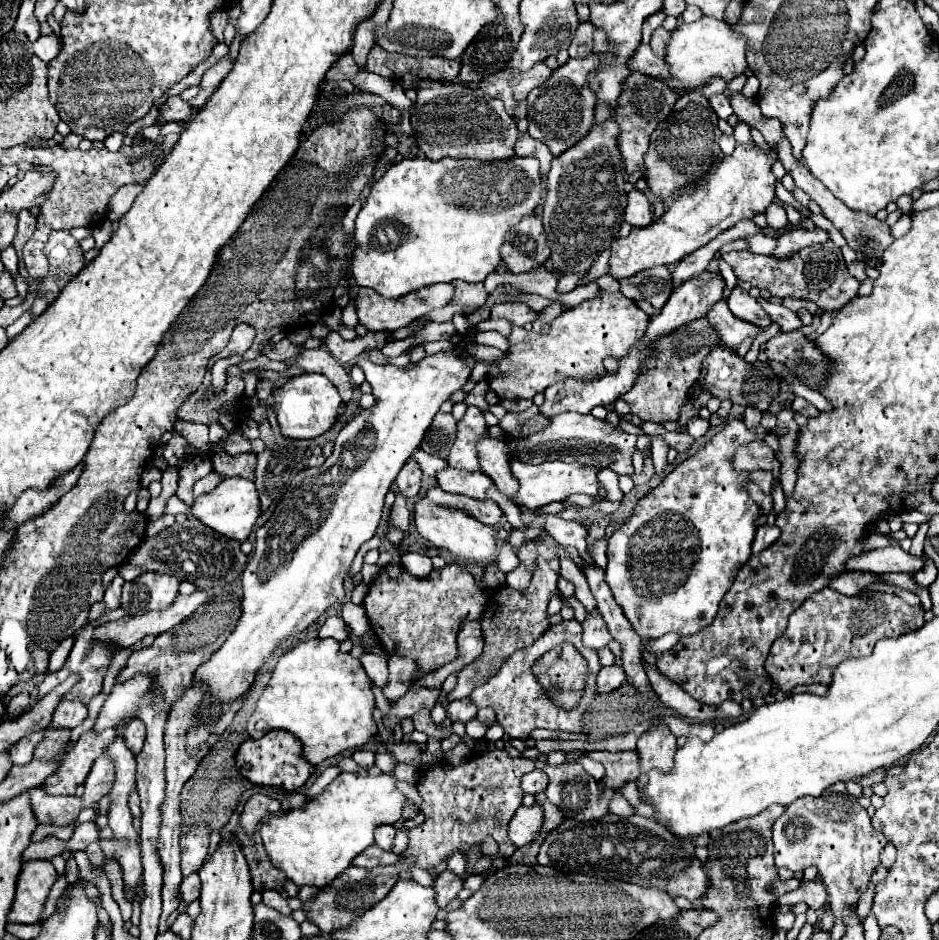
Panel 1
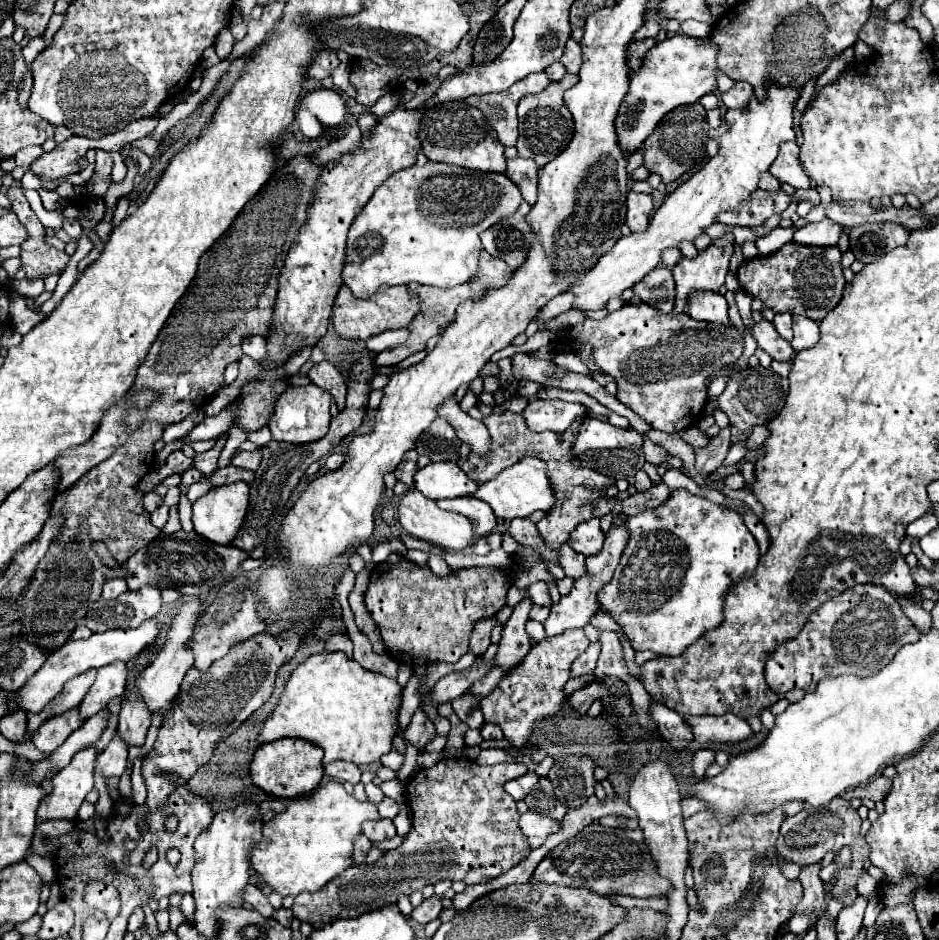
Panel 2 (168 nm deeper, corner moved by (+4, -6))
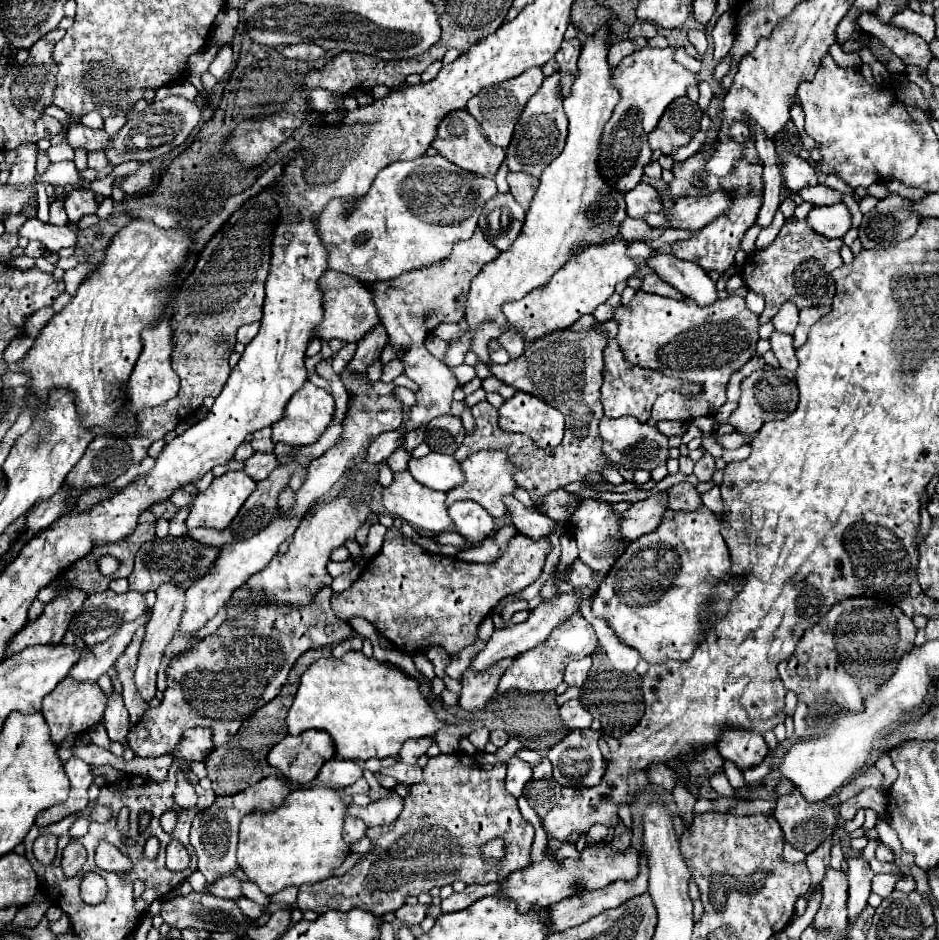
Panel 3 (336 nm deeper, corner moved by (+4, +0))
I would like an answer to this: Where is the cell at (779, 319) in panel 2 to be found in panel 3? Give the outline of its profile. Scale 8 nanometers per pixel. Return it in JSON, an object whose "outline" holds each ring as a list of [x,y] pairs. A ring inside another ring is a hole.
{"outline":[[[785,303],[779,309],[779,313],[771,319],[771,323],[781,333],[793,333],[797,327],[797,317],[799,317],[799,309],[793,303]]]}

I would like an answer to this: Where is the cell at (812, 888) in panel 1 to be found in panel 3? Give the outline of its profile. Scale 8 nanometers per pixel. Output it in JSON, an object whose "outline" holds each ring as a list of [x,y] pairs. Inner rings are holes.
{"outline":[[[825,841],[823,845],[819,845],[819,849],[815,849],[815,853],[809,853],[804,861],[813,881],[811,893],[819,887],[819,881],[825,877],[825,871],[829,866],[829,851],[831,851],[831,841]]]}

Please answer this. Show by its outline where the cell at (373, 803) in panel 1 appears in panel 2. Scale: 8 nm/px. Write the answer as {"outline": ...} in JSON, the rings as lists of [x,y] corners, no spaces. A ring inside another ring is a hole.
{"outline":[[[339,781],[293,799],[287,809],[263,825],[263,839],[253,847],[249,861],[255,873],[281,897],[303,891],[319,891],[343,869],[353,865],[353,839],[361,833],[361,823],[379,819],[377,807],[369,801],[359,803]]]}

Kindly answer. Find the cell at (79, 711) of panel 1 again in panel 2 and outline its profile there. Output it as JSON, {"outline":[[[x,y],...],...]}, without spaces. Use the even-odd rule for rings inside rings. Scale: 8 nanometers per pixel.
{"outline":[[[115,661],[107,667],[101,667],[97,671],[97,679],[87,693],[87,697],[79,705],[79,713],[83,719],[89,719],[91,715],[99,713],[101,707],[105,707],[113,697],[123,695],[127,683],[127,663]]]}

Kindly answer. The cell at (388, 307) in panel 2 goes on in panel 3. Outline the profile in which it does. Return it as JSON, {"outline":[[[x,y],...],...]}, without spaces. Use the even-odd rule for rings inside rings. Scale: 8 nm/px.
{"outline":[[[327,269],[323,273],[323,277],[319,279],[321,287],[323,287],[323,321],[321,325],[315,329],[315,337],[331,341],[331,339],[339,339],[343,343],[359,343],[363,335],[367,335],[377,323],[379,323],[379,315],[375,309],[375,301],[373,301],[373,293],[369,289],[367,283],[357,281],[351,275]]]}

